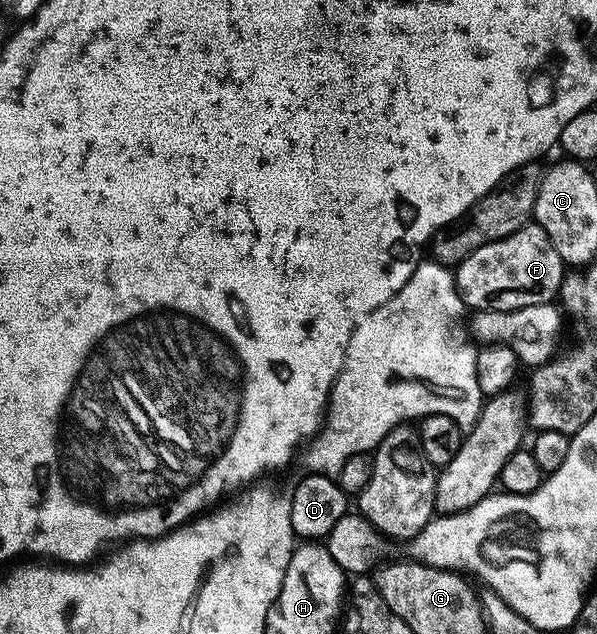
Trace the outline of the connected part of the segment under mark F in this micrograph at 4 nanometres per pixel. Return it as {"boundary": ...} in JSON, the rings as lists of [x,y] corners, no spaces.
{"boundary":[[[527,223],[520,227],[520,231],[512,231],[512,235],[472,251],[472,255],[456,267],[458,294],[462,297],[463,306],[470,311],[516,311],[520,307],[549,305],[559,296],[563,276],[564,263],[556,247],[552,247],[552,239],[548,239],[546,232],[536,223]]]}

